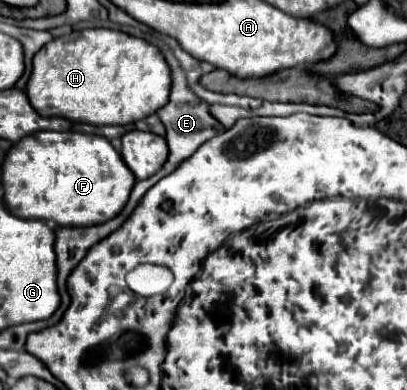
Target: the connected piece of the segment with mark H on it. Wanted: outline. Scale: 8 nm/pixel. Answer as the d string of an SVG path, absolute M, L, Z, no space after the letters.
M88 28L72 32L48 42L34 56L34 70L26 86L30 104L42 112L42 116L62 116L70 122L86 122L94 126L106 124L132 124L156 114L170 100L172 76L162 52L136 36L128 36L108 28Z

